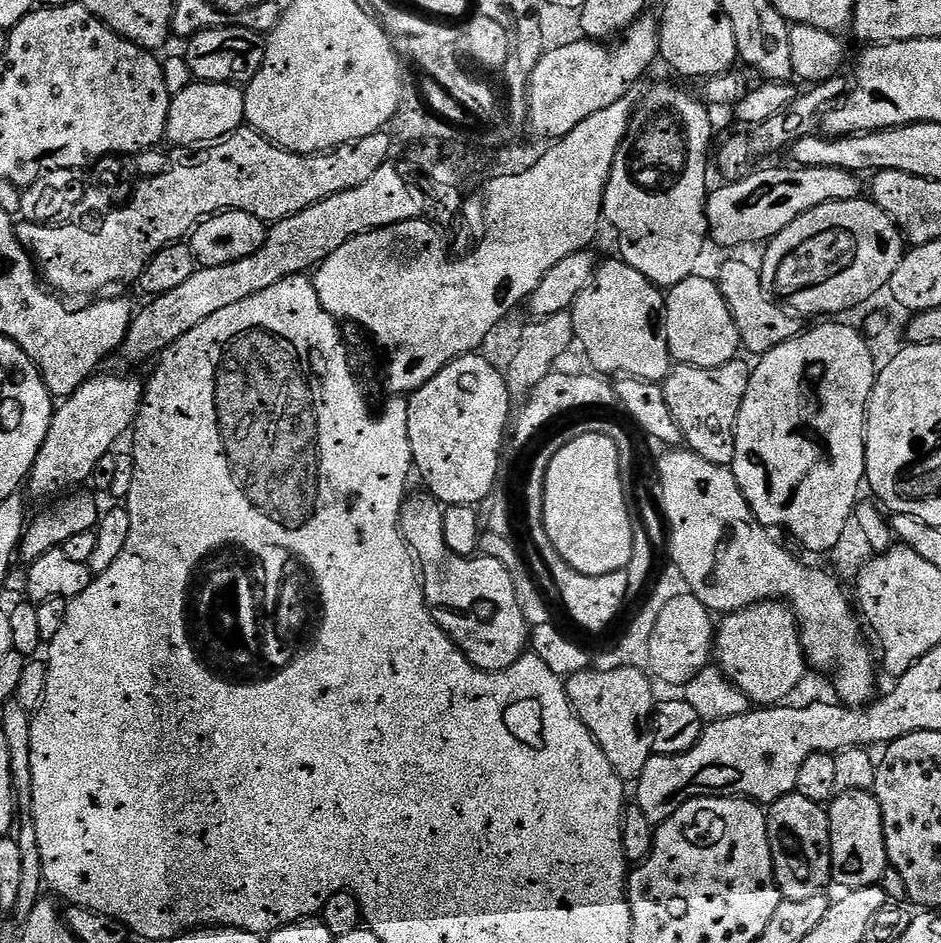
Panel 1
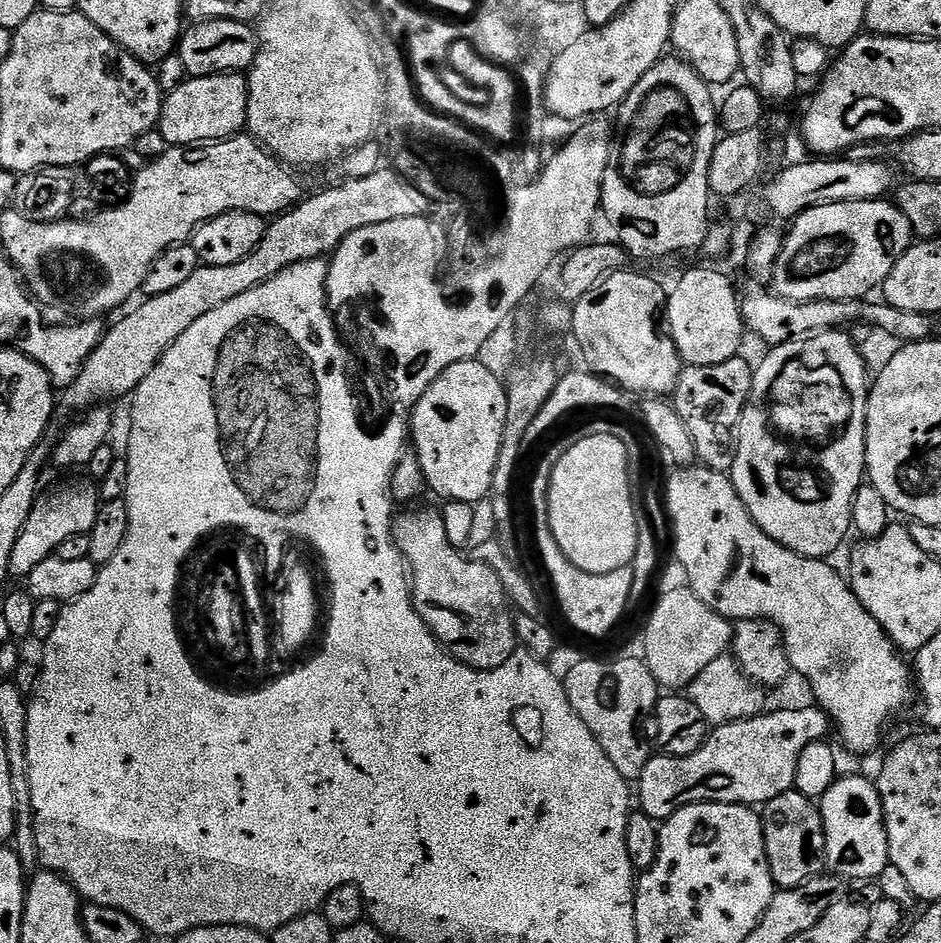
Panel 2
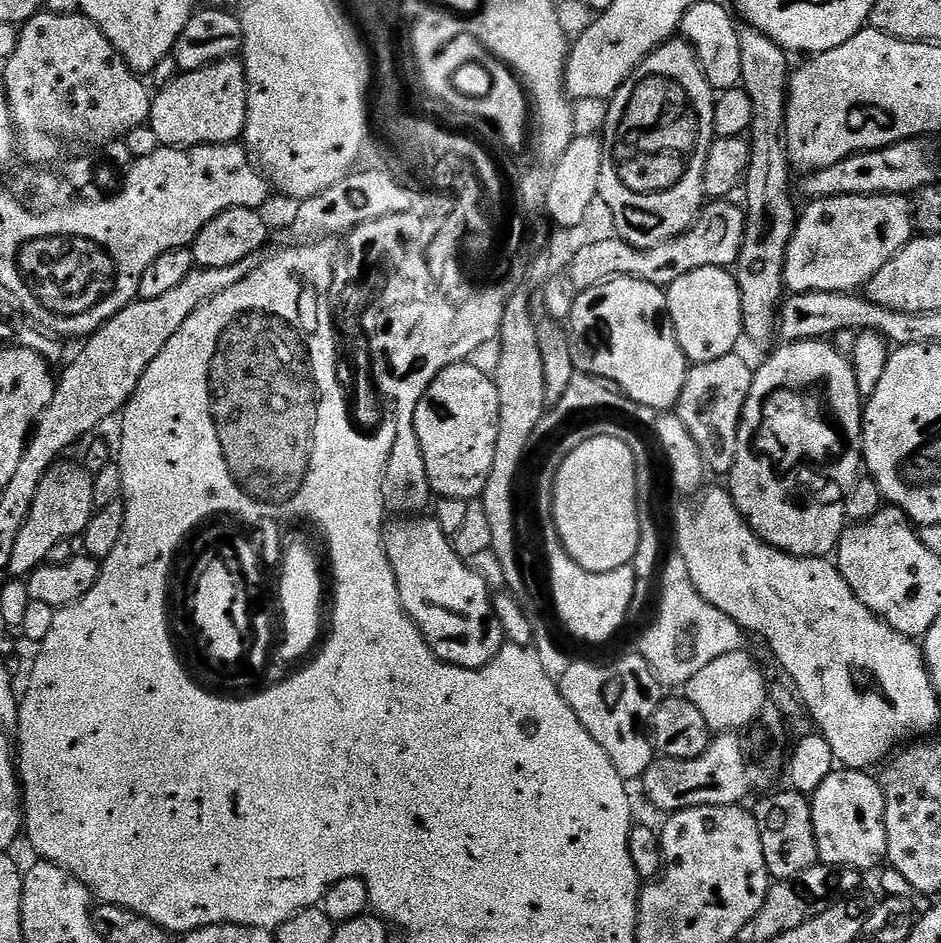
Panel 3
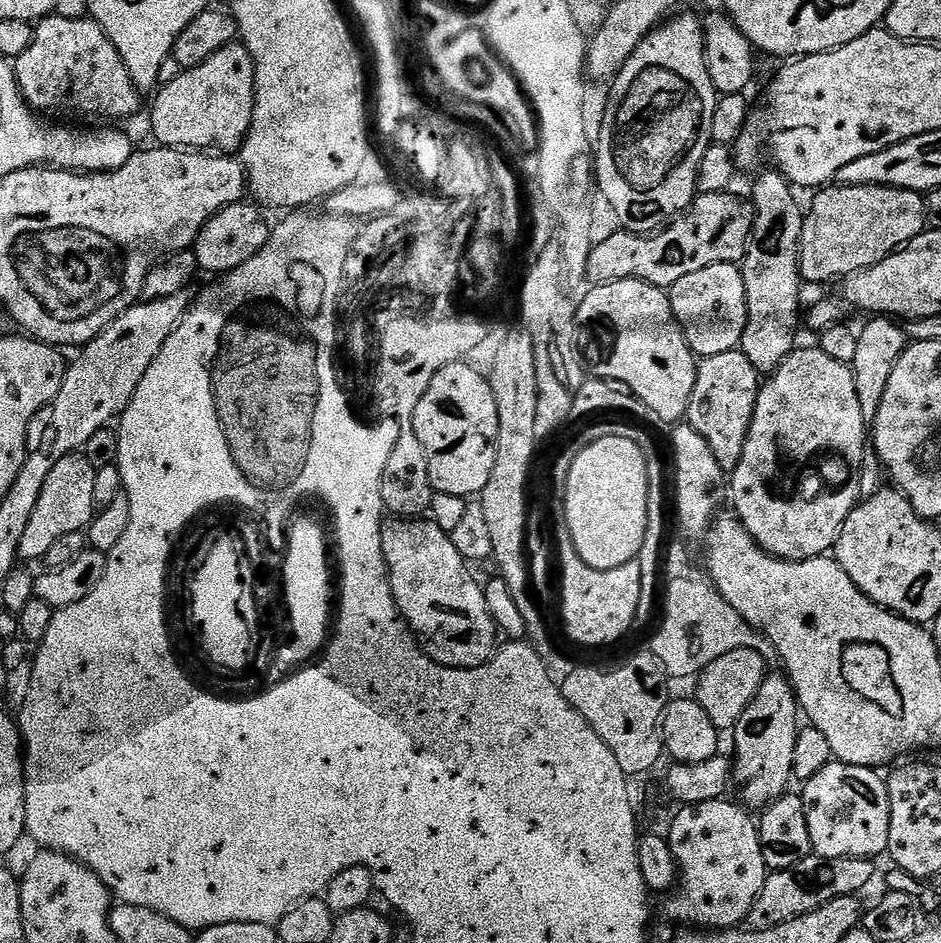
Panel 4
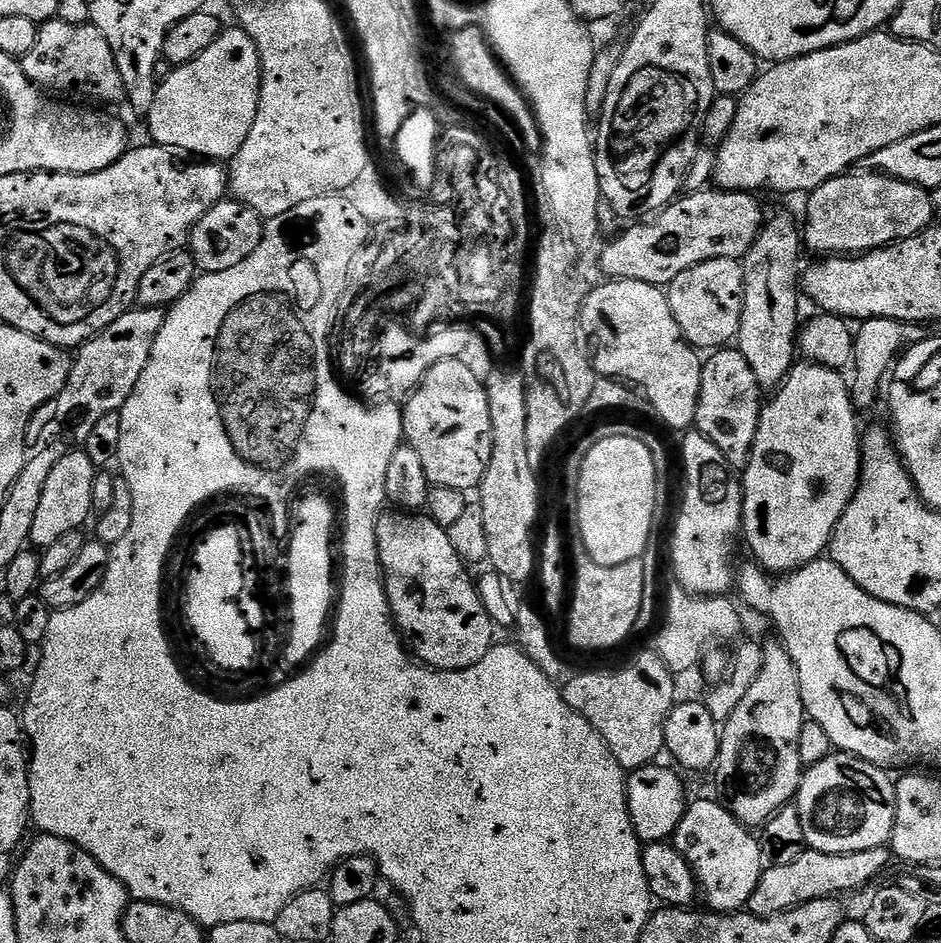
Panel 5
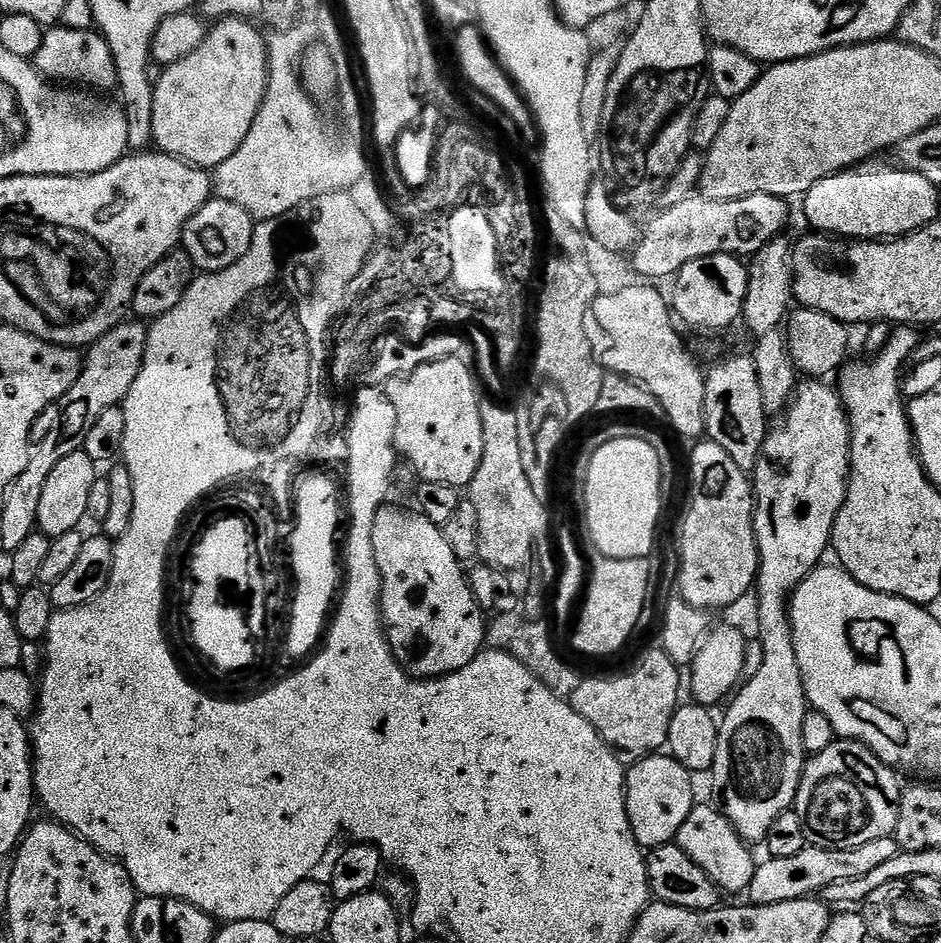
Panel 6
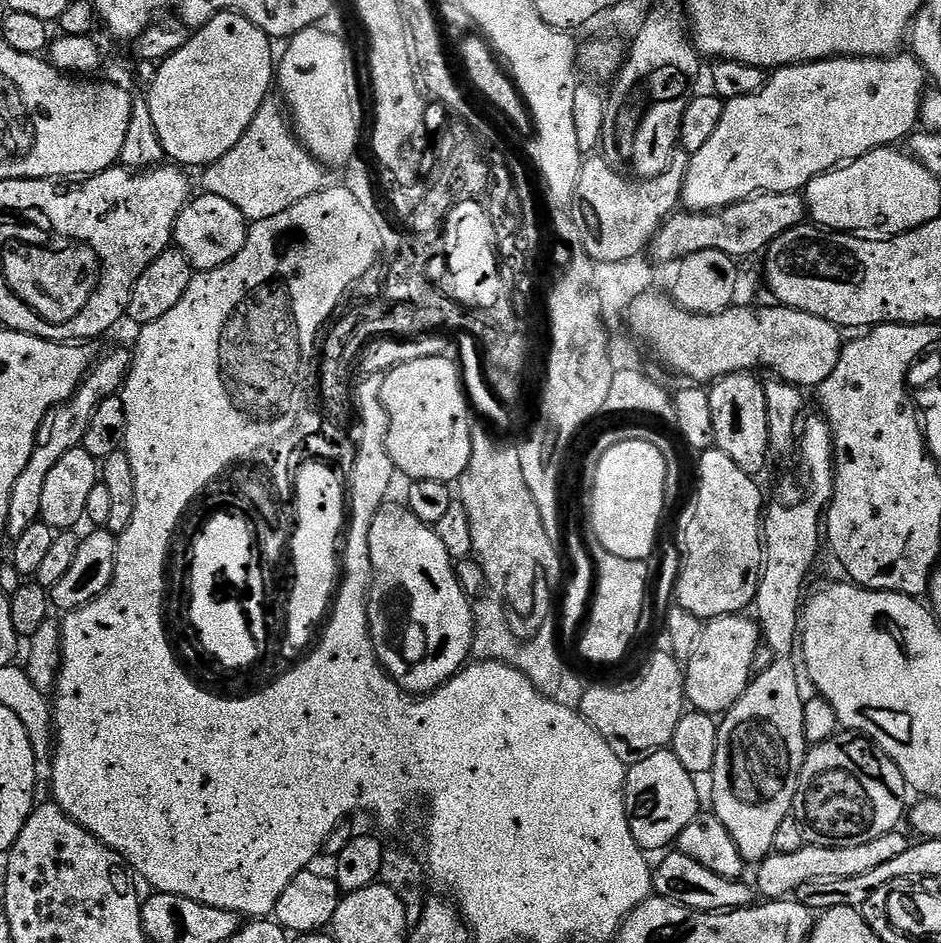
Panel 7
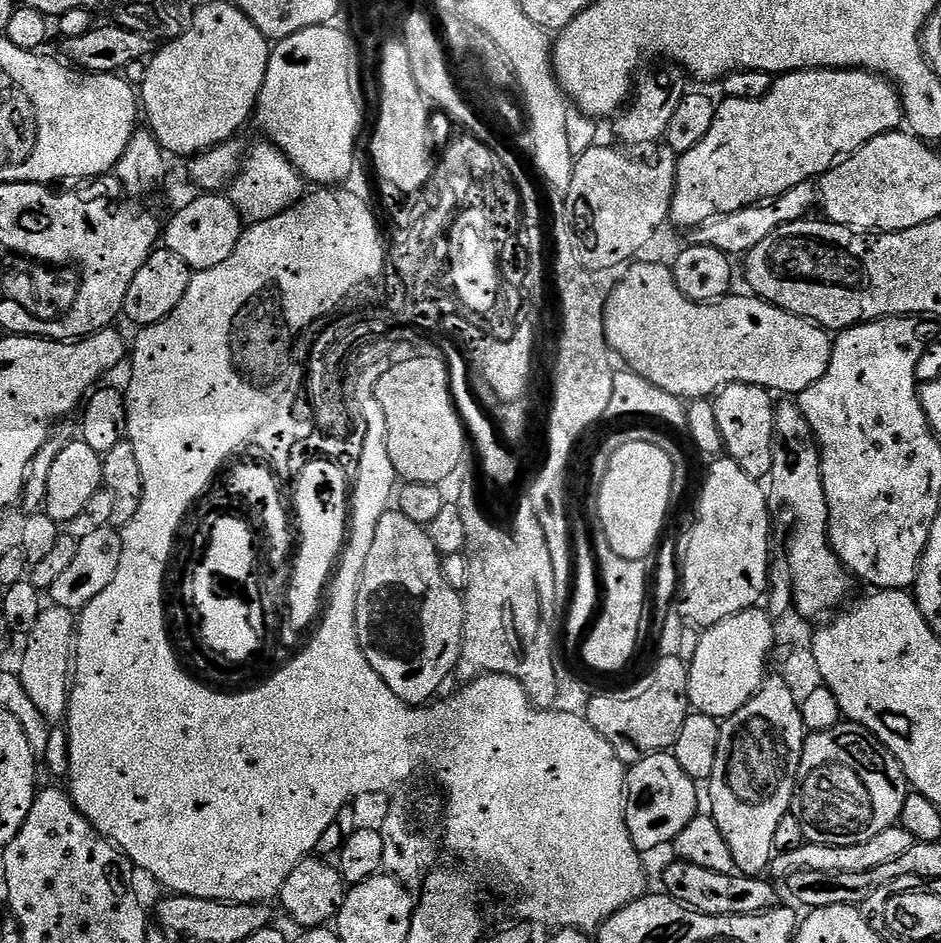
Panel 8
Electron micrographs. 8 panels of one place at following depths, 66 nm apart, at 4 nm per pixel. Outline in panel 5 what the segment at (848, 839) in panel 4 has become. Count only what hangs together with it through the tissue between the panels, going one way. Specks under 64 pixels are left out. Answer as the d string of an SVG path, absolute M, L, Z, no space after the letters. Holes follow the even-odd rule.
M833 751L822 762L811 765L800 777L800 788L794 797L802 818L804 843L811 851L822 854L854 854L858 850L885 847L892 839L896 813L896 785L885 769L874 766L849 752Z

